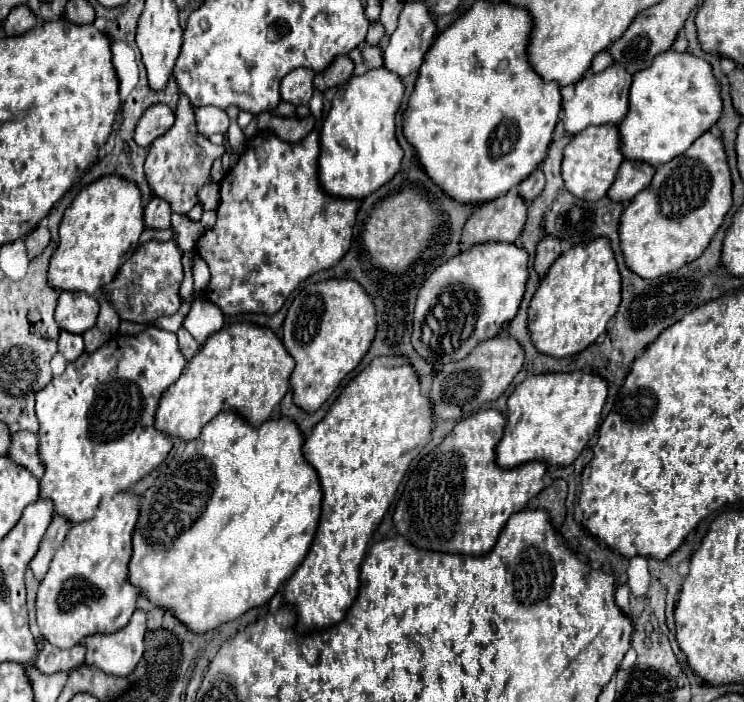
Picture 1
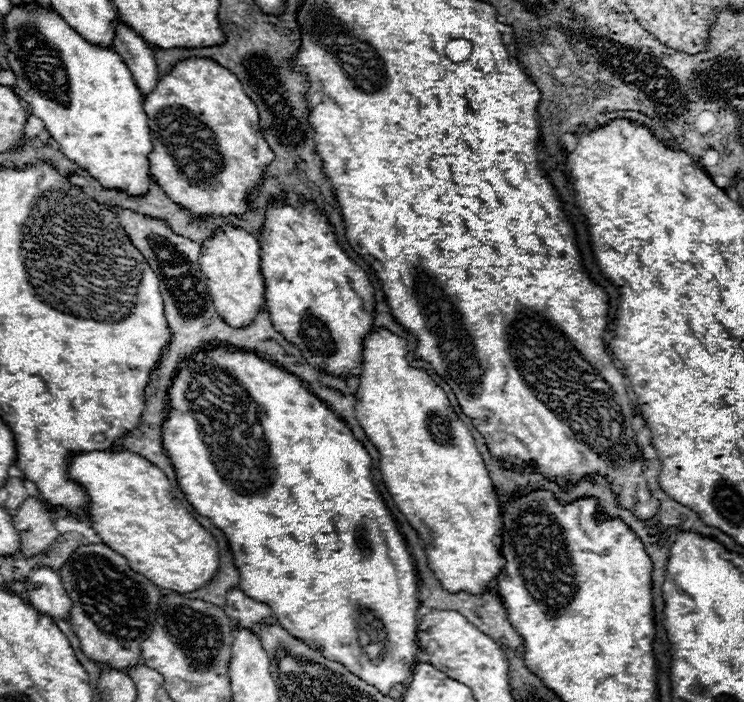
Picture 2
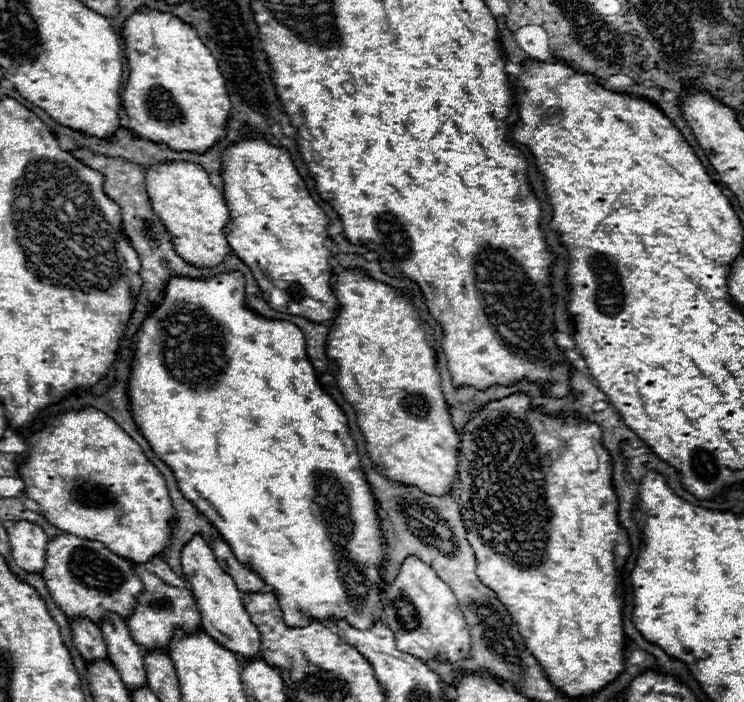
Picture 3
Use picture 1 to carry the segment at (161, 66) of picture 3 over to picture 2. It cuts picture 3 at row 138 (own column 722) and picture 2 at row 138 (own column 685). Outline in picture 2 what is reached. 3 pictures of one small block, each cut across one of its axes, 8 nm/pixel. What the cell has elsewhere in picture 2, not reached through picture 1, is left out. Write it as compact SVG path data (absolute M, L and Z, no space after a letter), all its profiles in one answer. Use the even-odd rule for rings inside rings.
M188 58L178 62L170 74L162 76L156 90L144 98L144 110L150 116L148 126L154 144L154 152L148 156L150 172L168 198L190 210L196 218L242 216L248 210L248 194L256 194L268 176L274 152L262 136L258 108L242 90L240 80L214 60Z

